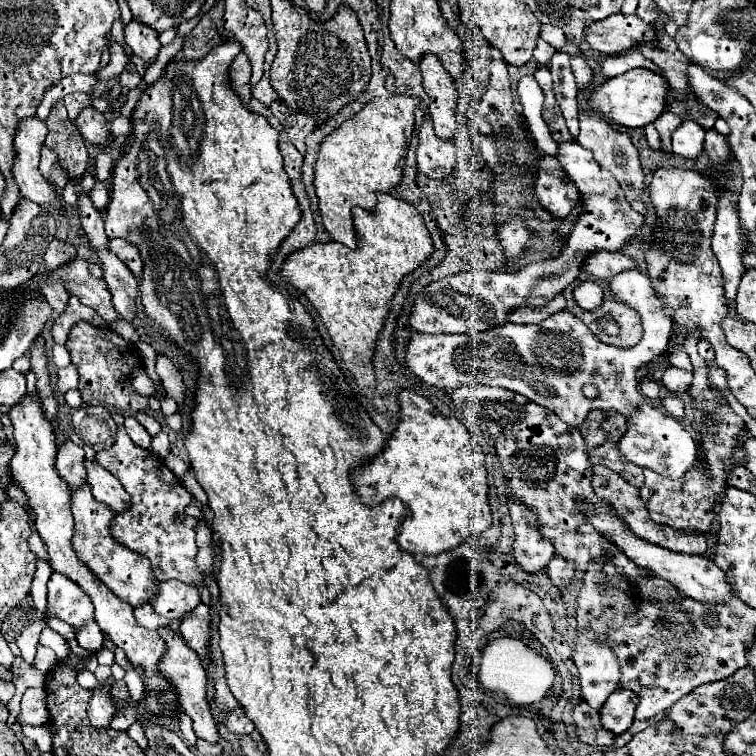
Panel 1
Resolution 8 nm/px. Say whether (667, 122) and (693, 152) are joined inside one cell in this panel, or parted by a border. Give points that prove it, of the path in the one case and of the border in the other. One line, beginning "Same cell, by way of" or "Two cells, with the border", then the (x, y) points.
Two cells, with the border (672, 153), (672, 135), (673, 132), (675, 132), (675, 130), (682, 124), (683, 118)

